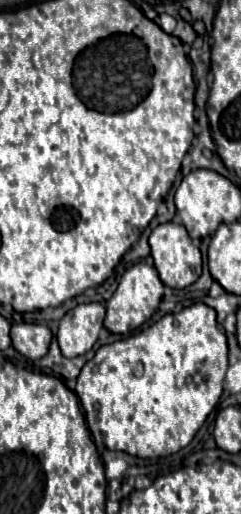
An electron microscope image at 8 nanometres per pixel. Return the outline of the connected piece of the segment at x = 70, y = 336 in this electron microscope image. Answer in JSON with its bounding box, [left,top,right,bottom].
[57,302,105,358]

